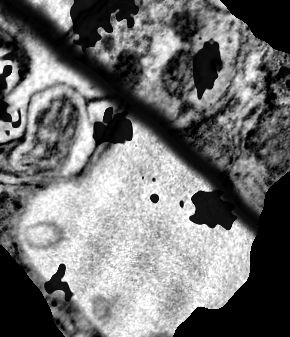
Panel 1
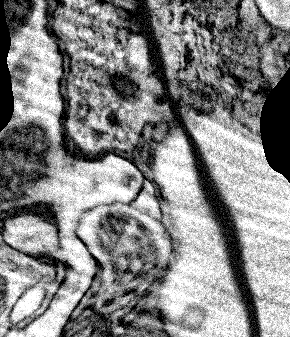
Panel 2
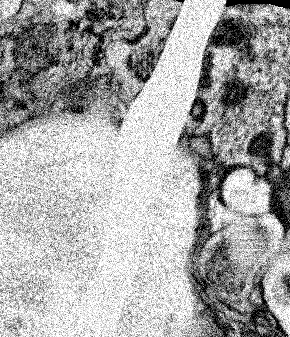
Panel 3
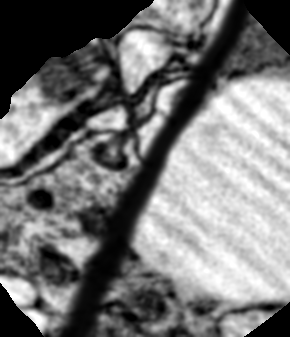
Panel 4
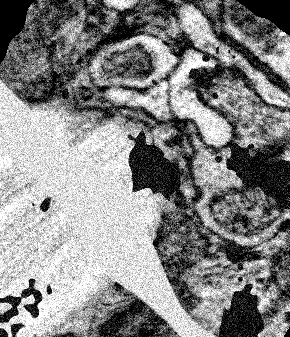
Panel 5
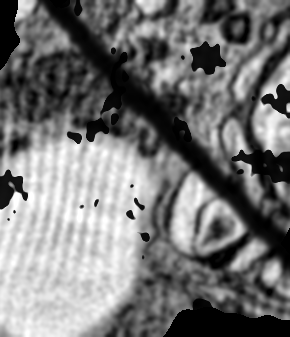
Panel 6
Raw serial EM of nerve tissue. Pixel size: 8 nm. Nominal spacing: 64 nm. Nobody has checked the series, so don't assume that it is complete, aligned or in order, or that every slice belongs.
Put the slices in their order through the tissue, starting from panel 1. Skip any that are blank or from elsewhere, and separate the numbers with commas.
1, 2, 3, 4, 5, 6

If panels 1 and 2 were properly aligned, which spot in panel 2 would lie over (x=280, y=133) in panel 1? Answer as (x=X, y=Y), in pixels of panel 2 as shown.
(x=237, y=47)

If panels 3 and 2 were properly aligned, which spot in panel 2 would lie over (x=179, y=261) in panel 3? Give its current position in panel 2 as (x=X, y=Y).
(x=186, y=248)

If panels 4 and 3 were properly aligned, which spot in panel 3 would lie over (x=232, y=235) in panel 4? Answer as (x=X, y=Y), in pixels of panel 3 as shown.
(x=54, y=195)

